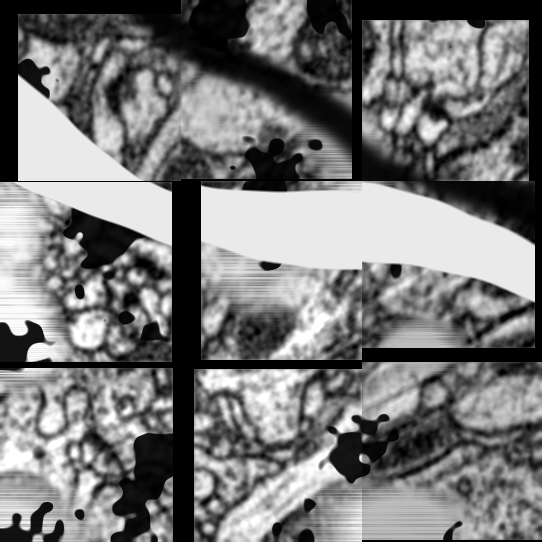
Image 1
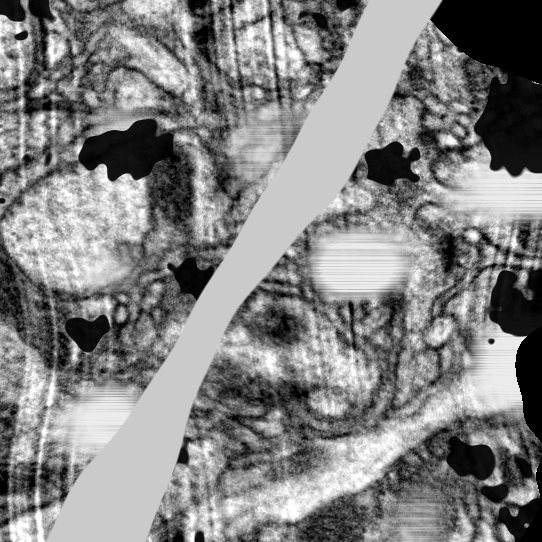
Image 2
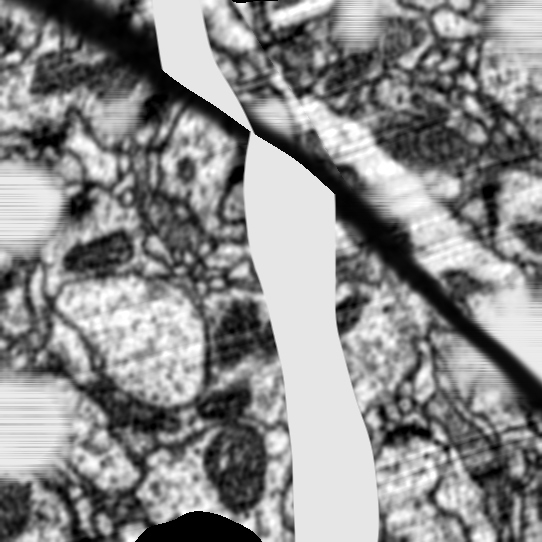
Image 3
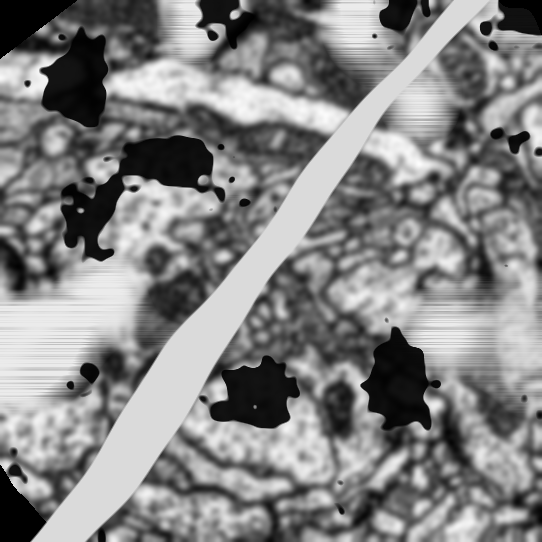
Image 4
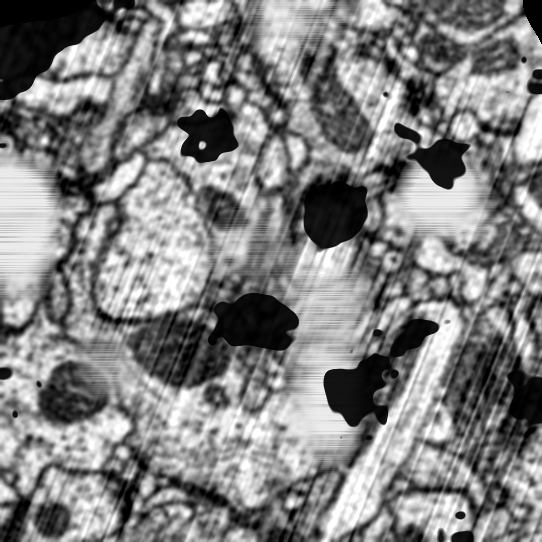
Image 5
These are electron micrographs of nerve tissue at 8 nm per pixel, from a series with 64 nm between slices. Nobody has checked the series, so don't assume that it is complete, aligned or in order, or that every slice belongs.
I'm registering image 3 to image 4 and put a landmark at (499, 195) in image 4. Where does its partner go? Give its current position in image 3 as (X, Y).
(240, 50)

